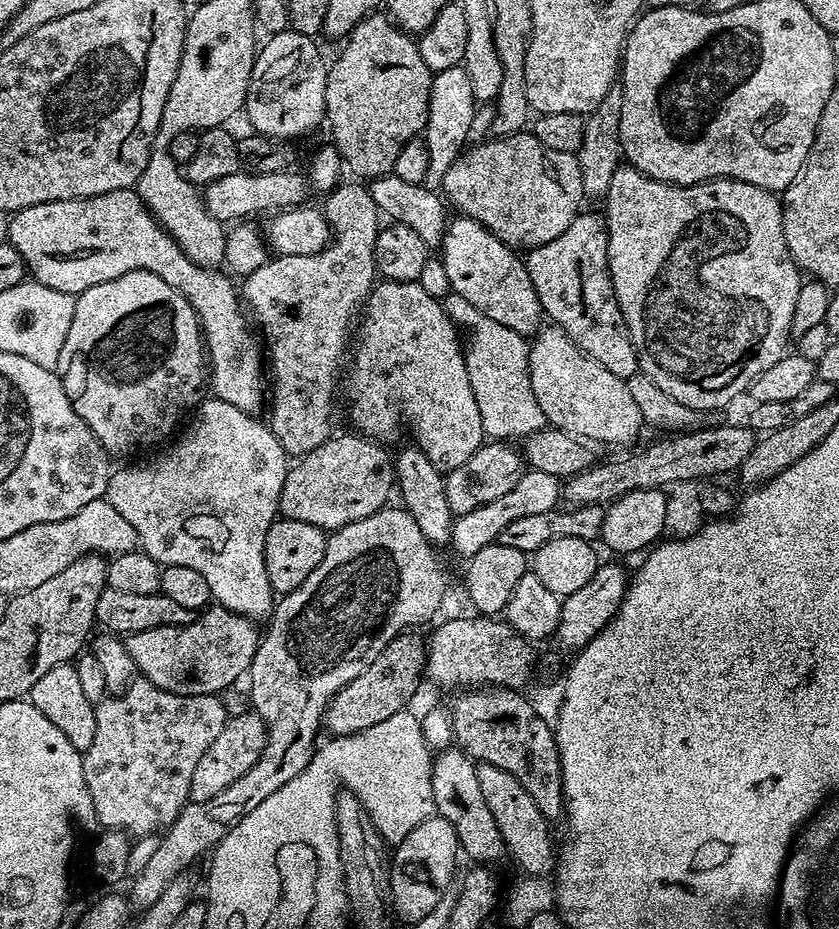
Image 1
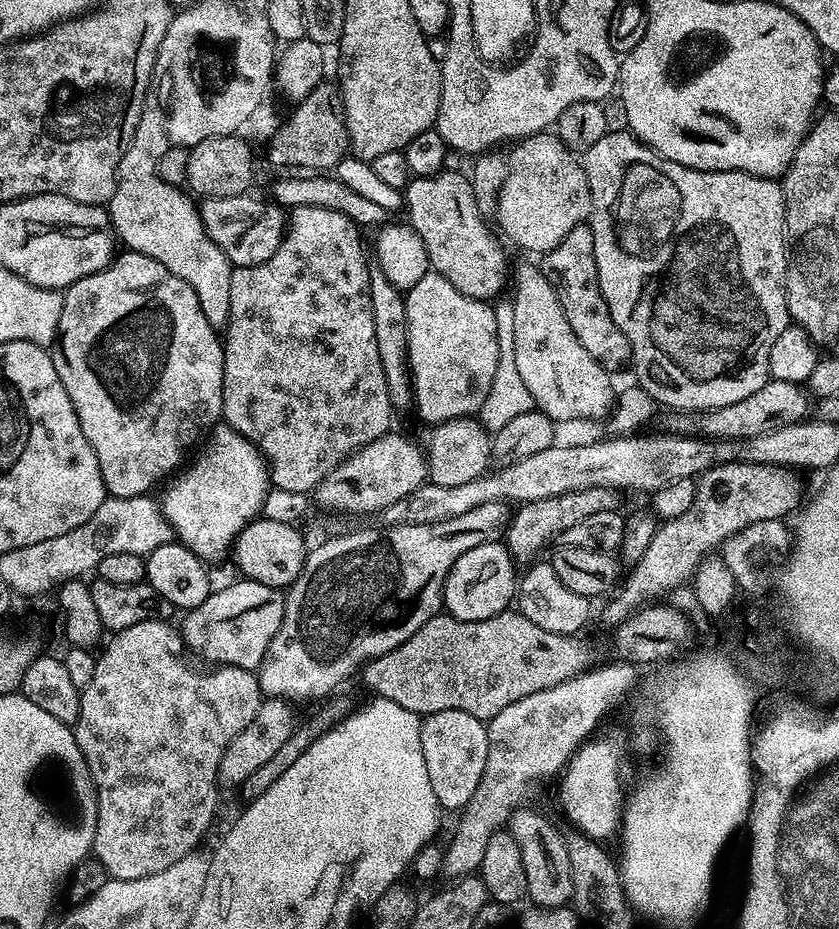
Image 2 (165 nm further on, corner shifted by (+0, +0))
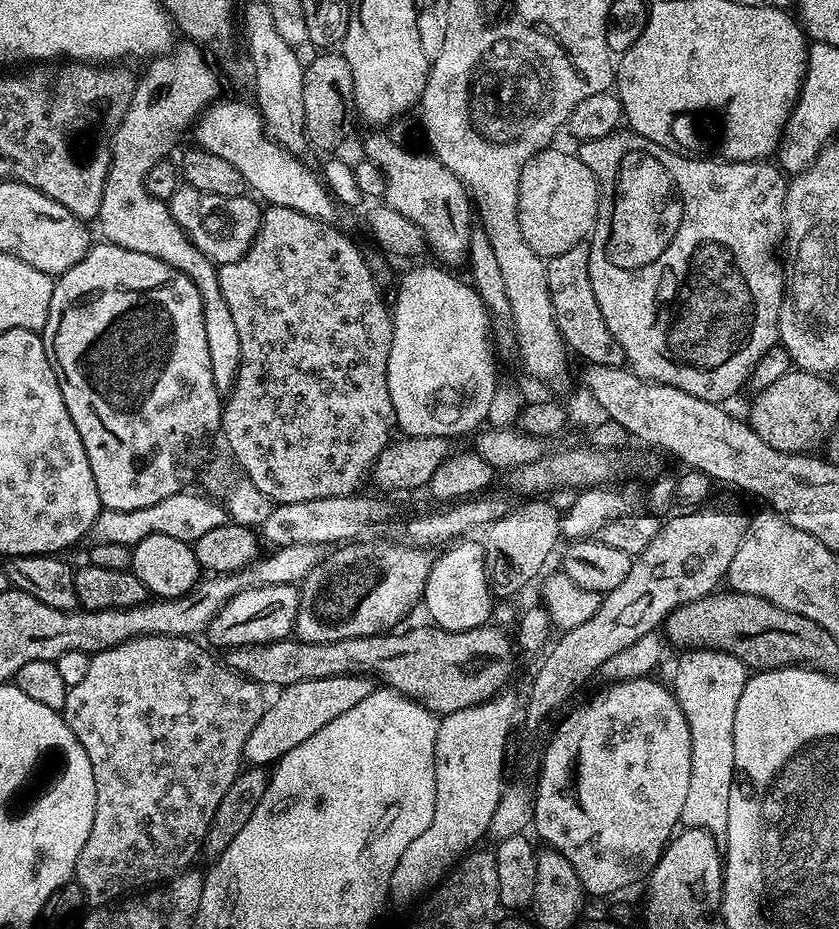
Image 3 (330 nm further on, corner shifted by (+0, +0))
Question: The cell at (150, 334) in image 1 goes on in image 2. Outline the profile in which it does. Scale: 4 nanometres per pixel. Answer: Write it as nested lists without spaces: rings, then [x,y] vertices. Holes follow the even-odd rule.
[[[131,250],[121,251],[107,268],[74,282],[69,288],[63,289],[62,295],[62,318],[58,318],[58,330],[51,349],[52,361],[54,370],[58,370],[58,378],[62,378],[62,386],[66,386],[66,394],[70,394],[70,402],[78,414],[78,426],[82,426],[82,434],[86,434],[86,442],[90,442],[94,458],[98,458],[98,466],[104,479],[104,491],[108,496],[118,498],[134,498],[151,493],[151,488],[163,476],[171,477],[185,463],[184,455],[188,448],[197,447],[196,439],[200,435],[203,437],[221,419],[224,410],[224,345],[221,337],[217,329],[212,328],[210,322],[206,322],[206,314],[202,314],[198,294],[194,294],[194,290],[190,290],[190,286],[186,286],[182,278],[170,274],[170,270],[162,266],[162,262],[154,262],[154,258]]]

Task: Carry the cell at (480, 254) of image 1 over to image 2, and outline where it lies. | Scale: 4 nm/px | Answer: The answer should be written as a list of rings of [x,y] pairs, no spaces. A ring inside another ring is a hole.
[[[444,170],[428,179],[413,179],[402,200],[406,212],[408,208],[407,223],[425,243],[431,271],[446,278],[454,290],[470,300],[492,302],[507,284],[509,287],[510,268],[508,272],[504,248],[496,241],[497,233],[488,229],[485,213],[476,205],[471,179],[465,173]]]

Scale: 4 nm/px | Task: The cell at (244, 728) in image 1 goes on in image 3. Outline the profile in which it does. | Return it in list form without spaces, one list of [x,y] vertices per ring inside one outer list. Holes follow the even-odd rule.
[[[351,674],[349,676],[330,676],[325,680],[307,680],[289,684],[279,689],[280,697],[265,707],[262,718],[250,738],[246,738],[244,760],[252,766],[275,765],[294,746],[306,742],[310,734],[318,734],[326,722],[334,722],[338,714],[346,714],[353,706],[358,706],[362,698],[370,698],[374,691],[373,677],[368,674]]]

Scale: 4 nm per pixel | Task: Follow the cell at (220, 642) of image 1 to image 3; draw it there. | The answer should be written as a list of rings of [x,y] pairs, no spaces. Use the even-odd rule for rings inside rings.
[[[295,584],[242,590],[242,594],[230,598],[226,606],[222,606],[222,610],[210,621],[206,636],[209,636],[220,650],[247,644],[269,644],[275,640],[287,640],[293,635],[299,605],[300,589]]]

